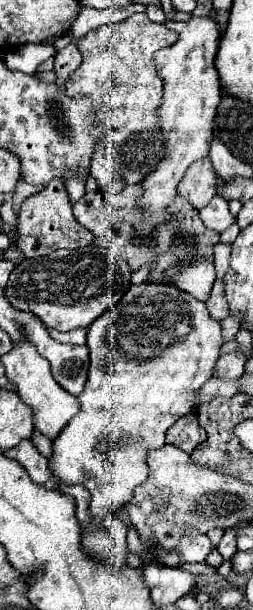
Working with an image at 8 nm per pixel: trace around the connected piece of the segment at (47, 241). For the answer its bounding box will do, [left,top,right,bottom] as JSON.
[17,181,93,257]

